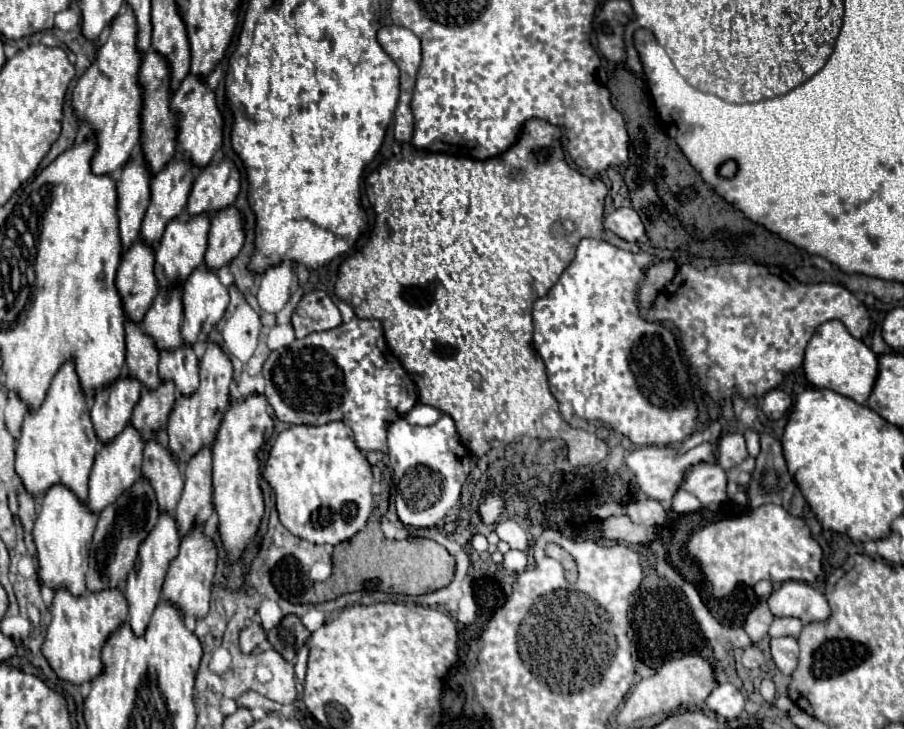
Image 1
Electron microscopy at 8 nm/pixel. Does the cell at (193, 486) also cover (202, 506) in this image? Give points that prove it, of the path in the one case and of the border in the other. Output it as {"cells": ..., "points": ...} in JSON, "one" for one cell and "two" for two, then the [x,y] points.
{"cells":"one","points":[[201,495]]}

